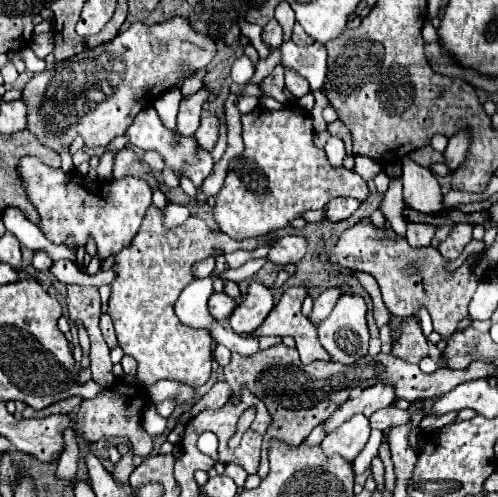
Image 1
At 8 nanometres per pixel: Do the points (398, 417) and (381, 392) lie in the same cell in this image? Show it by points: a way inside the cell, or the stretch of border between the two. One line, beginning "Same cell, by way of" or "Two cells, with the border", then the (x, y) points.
Two cells, with the border (369, 418), (375, 412), (378, 412), (380, 409), (391, 406)

